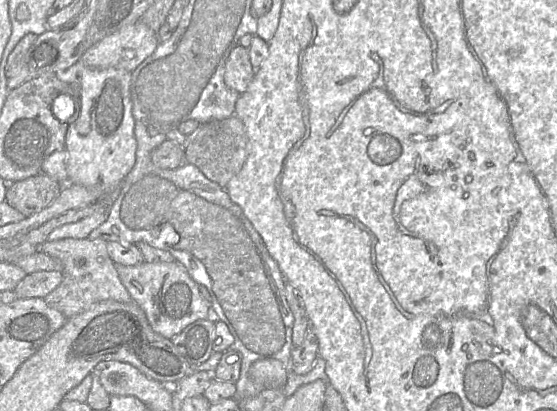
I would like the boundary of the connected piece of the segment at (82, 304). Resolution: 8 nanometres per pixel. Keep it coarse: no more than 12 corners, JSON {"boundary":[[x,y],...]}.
{"boundary":[[104,240],[45,241],[62,264],[43,299],[67,319],[132,301]]}

